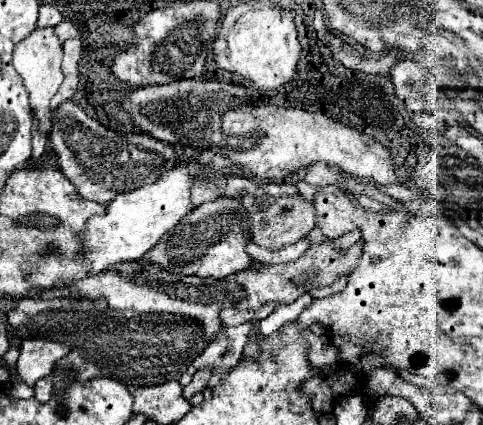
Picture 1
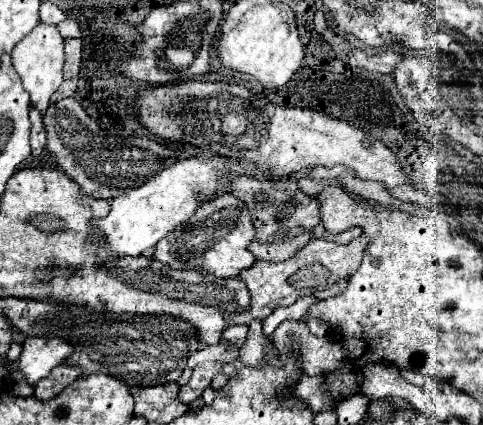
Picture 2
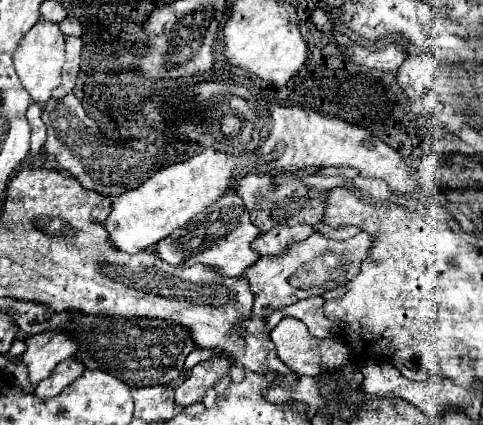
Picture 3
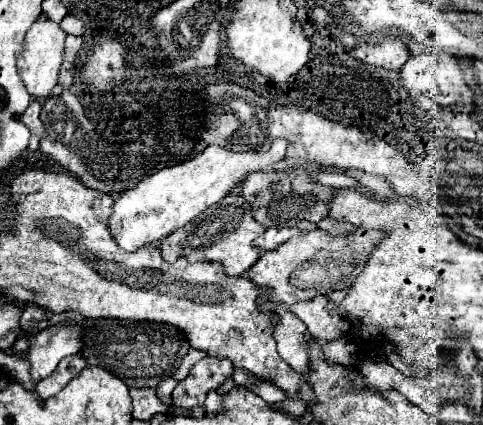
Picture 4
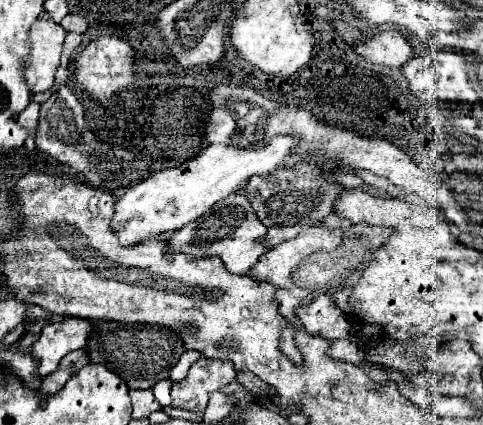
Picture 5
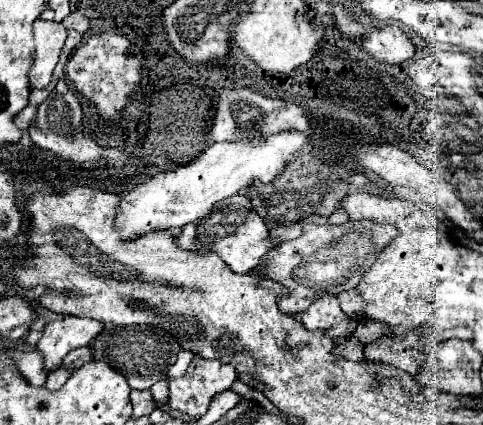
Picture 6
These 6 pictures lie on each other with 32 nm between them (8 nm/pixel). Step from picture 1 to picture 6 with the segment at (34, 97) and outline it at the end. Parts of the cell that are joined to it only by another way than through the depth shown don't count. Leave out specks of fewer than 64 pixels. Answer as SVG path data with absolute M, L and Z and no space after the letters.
M38 18L34 22L34 62L28 72L32 88L46 88L58 64L60 50L66 40L66 28L54 20Z

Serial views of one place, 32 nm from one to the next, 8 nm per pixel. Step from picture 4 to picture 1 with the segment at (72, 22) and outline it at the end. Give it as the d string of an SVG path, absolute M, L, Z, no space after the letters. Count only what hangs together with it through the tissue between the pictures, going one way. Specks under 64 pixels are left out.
M60 22L60 24L54 28L54 32L56 32L60 44L62 44L64 40L68 40L68 38L80 38L80 32L76 30L76 26L74 26L72 22Z

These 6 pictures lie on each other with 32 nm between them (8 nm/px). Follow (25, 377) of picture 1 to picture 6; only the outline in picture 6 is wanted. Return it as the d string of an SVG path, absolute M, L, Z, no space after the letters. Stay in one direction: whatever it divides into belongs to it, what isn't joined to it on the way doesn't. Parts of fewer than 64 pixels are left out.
M64 316L64 320L46 324L42 338L36 344L36 350L44 356L44 370L56 370L68 352L80 346L88 346L100 328L100 322L76 316Z

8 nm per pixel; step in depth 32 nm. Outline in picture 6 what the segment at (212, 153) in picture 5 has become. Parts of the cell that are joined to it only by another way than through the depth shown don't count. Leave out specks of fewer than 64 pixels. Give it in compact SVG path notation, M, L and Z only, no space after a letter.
M282 132L268 136L262 144L234 144L222 142L208 146L206 154L200 154L190 164L176 170L160 172L154 178L134 186L120 202L114 226L120 230L122 240L136 240L148 232L182 228L198 218L204 218L220 200L246 190L254 178L264 182L276 178L288 164L290 156L302 148L304 136L300 132Z

